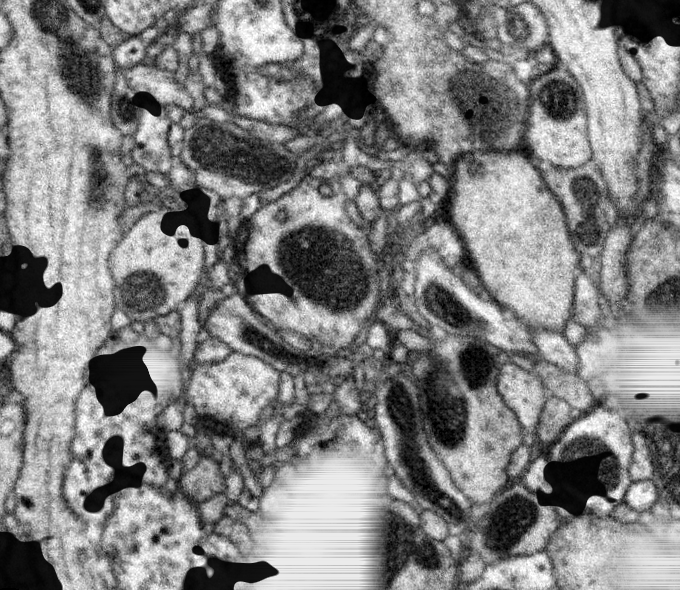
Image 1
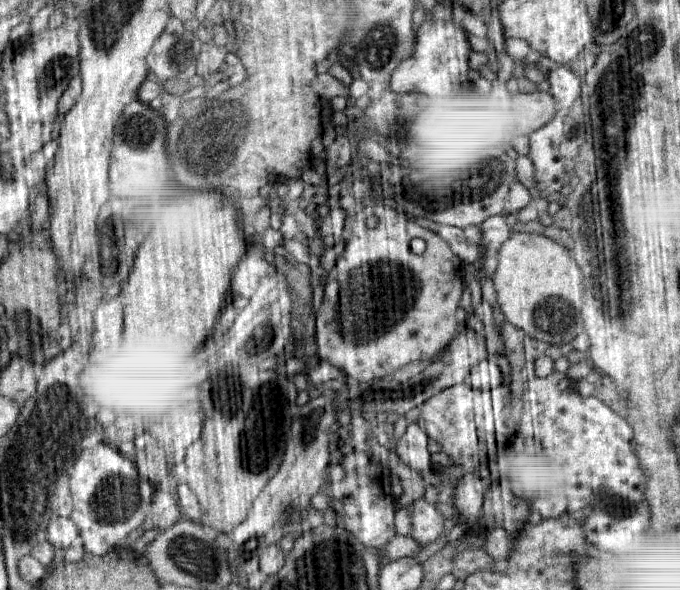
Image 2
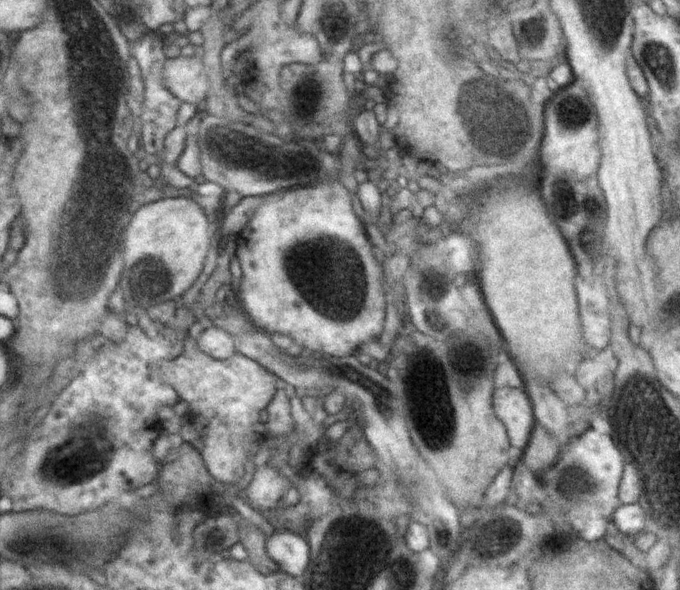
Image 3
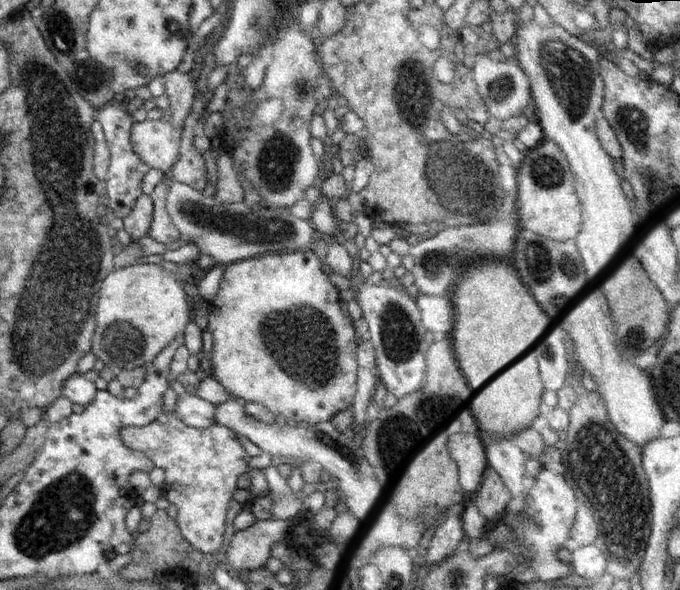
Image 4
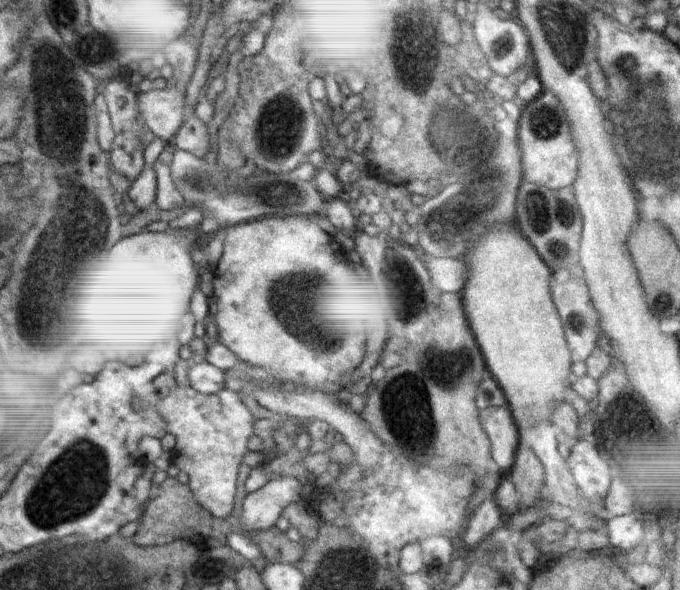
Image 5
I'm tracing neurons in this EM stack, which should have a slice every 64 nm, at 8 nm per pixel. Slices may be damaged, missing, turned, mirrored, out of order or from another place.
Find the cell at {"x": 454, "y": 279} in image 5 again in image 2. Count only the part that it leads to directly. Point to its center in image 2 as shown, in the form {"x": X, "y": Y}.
{"x": 249, "y": 270}

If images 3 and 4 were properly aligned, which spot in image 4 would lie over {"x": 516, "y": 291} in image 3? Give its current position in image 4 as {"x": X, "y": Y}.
{"x": 488, "y": 352}

